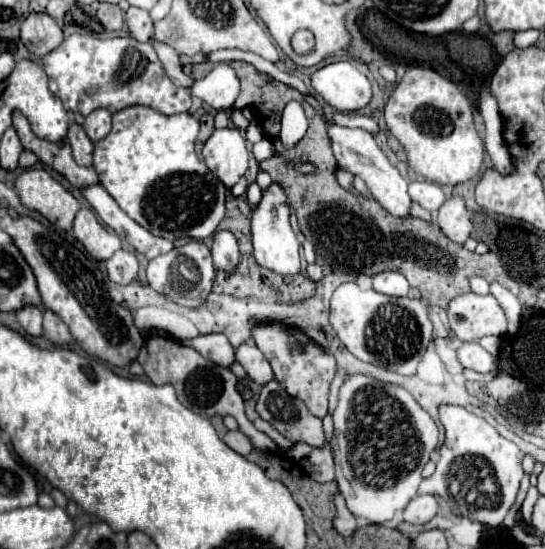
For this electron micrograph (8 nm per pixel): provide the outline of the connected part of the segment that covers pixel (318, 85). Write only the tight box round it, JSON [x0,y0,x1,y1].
[311,60,371,112]

